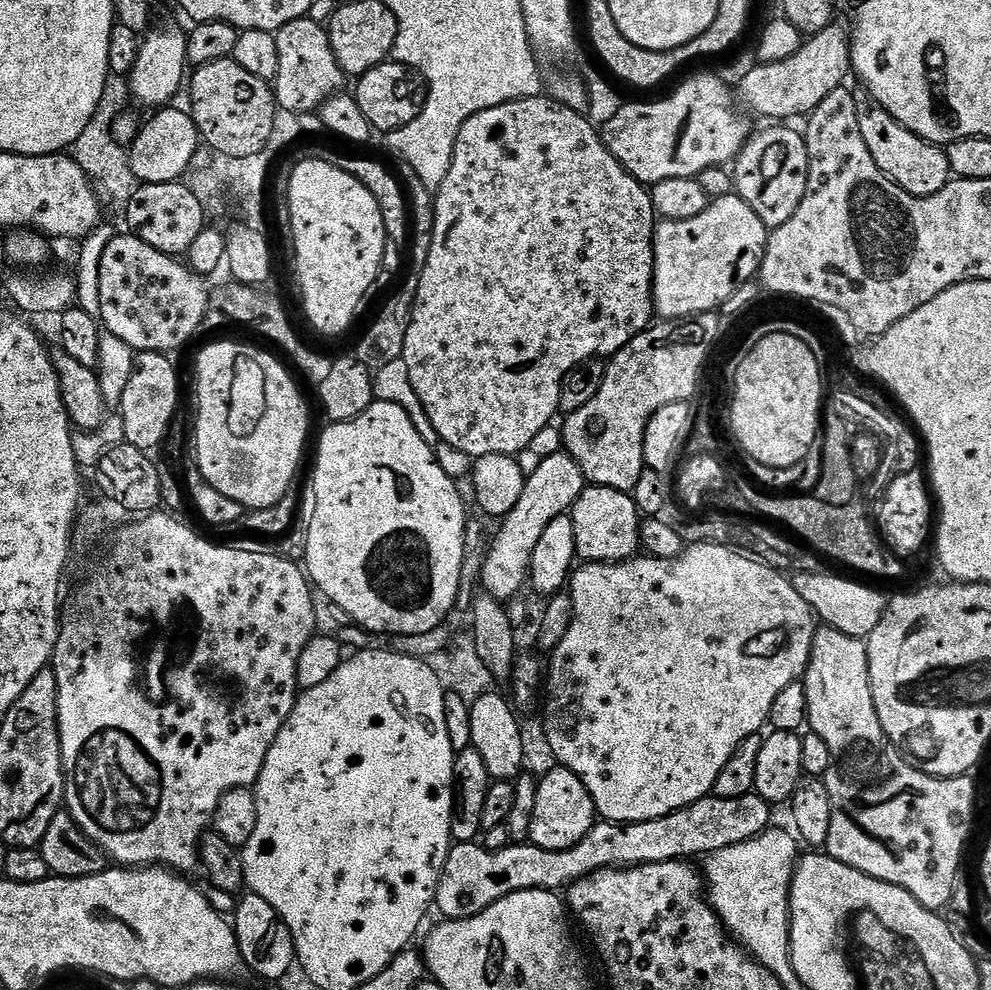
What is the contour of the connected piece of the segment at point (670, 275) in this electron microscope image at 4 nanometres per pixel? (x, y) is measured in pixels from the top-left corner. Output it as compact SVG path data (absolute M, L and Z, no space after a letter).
M735 194L711 201L698 218L660 220L652 233L652 307L655 315L666 321L696 318L701 315L699 312L715 313L740 284L751 281L759 273L769 231L762 218Z

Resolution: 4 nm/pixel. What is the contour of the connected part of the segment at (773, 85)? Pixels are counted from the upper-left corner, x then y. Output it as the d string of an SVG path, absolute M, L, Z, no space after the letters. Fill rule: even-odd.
M838 22L828 24L826 30L809 37L790 58L773 64L756 64L740 80L738 100L749 110L768 122L792 122L800 116L807 117L819 102L841 87L851 69L851 45L847 29ZM764 80L764 84L760 84Z

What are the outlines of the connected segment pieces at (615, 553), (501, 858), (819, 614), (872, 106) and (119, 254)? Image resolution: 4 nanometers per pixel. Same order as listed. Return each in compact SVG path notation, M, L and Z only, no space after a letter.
M585 487L582 495L574 502L570 513L576 543L576 555L581 561L594 564L618 564L622 560L631 560L641 551L640 526L642 513L636 507L635 499L627 492L619 492L613 488Z
M713 794L703 796L698 802L694 802L690 806L686 806L682 810L674 810L670 814L666 814L662 818L654 818L646 822L638 822L637 824L609 824L607 822L597 822L592 825L592 829L586 834L586 838L582 838L582 842L578 842L573 848L566 850L558 850L557 852L547 852L541 848L537 848L531 842L525 843L509 843L508 847L498 850L497 852L488 852L479 843L473 842L470 844L453 843L452 847L448 849L448 857L444 863L444 868L440 872L440 881L436 884L436 894L434 897L435 911L440 911L441 917L449 920L468 919L471 916L478 915L480 912L486 910L490 905L498 902L499 899L506 898L507 895L514 894L515 891L532 891L535 888L551 889L551 890L564 890L568 885L581 880L583 876L589 876L591 872L601 872L603 868L635 868L638 864L661 864L662 862L670 862L671 860L683 861L685 858L692 858L688 856L697 856L703 858L709 856L712 852L718 850L726 850L726 846L738 846L742 842L746 842L750 838L754 838L760 832L764 832L773 823L772 820L773 809L769 804L762 799L761 796L749 794L742 798L718 798Z
M798 572L791 577L794 590L802 596L802 602L812 608L812 615L821 625L838 630L847 636L867 638L884 616L886 596L876 588L867 588L856 580L835 576L832 572Z
M875 102L867 103L857 107L858 130L878 170L882 170L882 174L886 174L903 192L909 192L911 196L938 194L938 190L942 190L942 186L946 186L950 179L947 151L906 130L906 126L886 114L886 110L882 110Z
M116 234L102 254L98 274L99 323L136 352L171 353L171 348L186 343L199 330L204 315L209 315L209 285L204 285L205 277L177 257L146 246L136 236L123 235Z

